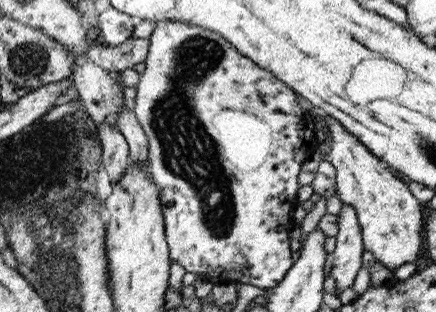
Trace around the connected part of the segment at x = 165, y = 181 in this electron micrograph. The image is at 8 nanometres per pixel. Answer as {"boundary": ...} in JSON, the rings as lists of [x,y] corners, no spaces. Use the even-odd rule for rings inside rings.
{"boundary":[[[160,20],[154,23],[154,29],[152,30],[149,40],[148,51],[144,61],[144,70],[139,74],[139,80],[135,84],[135,97],[134,97],[134,108],[135,118],[137,119],[138,126],[141,126],[145,138],[147,138],[148,145],[148,174],[153,179],[155,186],[157,187],[158,193],[157,198],[159,198],[159,206],[161,206],[161,213],[163,217],[164,224],[164,235],[166,240],[166,245],[168,248],[168,257],[171,261],[178,262],[184,269],[185,272],[193,272],[198,276],[205,276],[211,283],[220,284],[221,282],[234,282],[241,284],[250,284],[255,289],[256,288],[273,288],[284,276],[285,273],[291,268],[292,257],[291,250],[289,249],[289,234],[290,230],[295,227],[290,214],[291,211],[297,206],[297,201],[295,195],[297,194],[297,188],[300,186],[297,182],[297,177],[300,171],[301,163],[315,150],[317,149],[317,141],[315,137],[316,129],[314,124],[314,119],[311,117],[308,111],[303,111],[299,104],[297,104],[297,95],[289,90],[283,82],[279,82],[277,78],[273,78],[273,74],[269,74],[268,71],[261,70],[259,66],[255,66],[255,63],[251,62],[249,58],[240,55],[234,46],[230,45],[218,32],[213,32],[212,30],[207,30],[206,28],[191,25],[190,22],[170,21],[170,20]]]}

